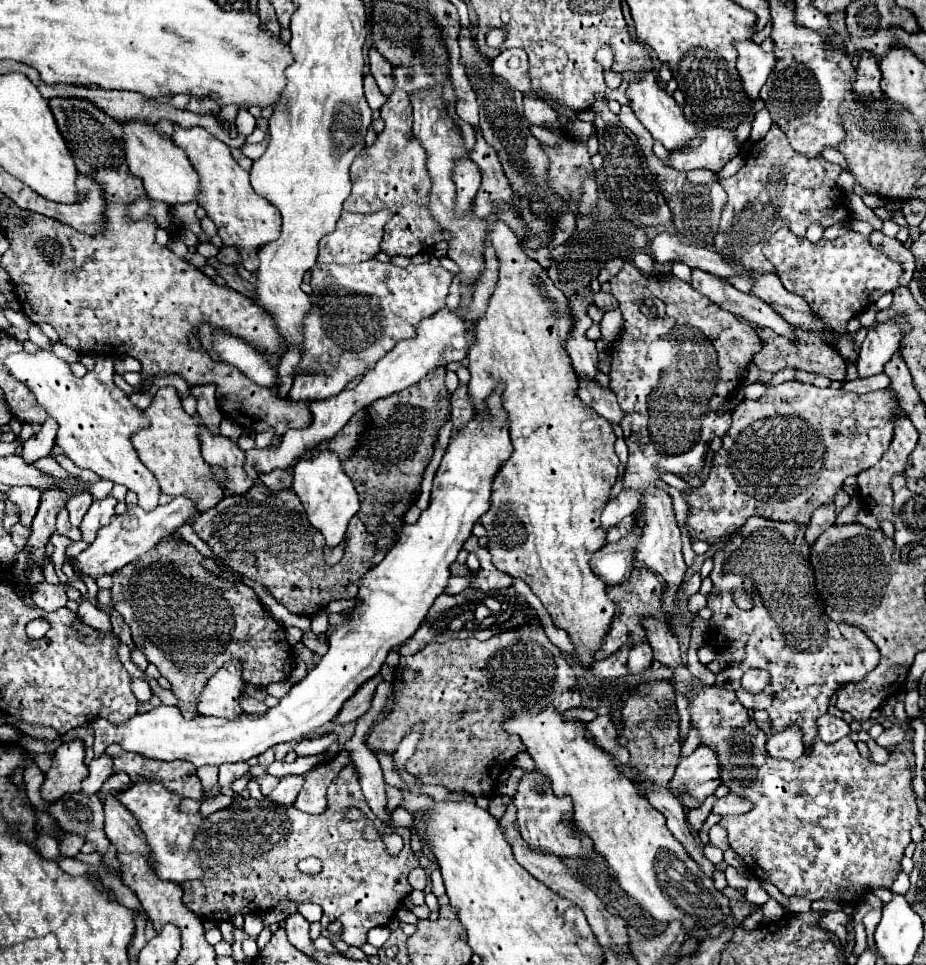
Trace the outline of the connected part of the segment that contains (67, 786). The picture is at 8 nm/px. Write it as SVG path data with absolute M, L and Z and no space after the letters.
M71 740L71 742L65 742L61 744L55 752L53 752L53 764L51 764L51 770L45 774L45 782L41 786L41 796L47 800L47 802L53 802L57 798L61 798L65 792L79 792L81 790L81 782L83 778L87 776L87 766L83 762L85 758L85 746L81 740Z

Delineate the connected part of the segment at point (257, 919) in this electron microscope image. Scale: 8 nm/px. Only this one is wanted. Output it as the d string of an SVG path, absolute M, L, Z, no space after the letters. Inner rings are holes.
M247 914L245 916L245 924L243 924L243 930L249 938L257 938L263 930L263 920L259 914Z

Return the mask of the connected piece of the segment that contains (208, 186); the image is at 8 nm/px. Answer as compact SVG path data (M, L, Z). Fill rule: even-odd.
M173 124L173 136L171 140L185 150L191 164L201 176L201 182L205 184L205 194L199 194L197 202L207 210L207 216L217 224L219 236L225 246L237 246L241 250L241 264L253 272L259 266L259 260L255 258L255 252L259 246L275 240L279 236L281 218L275 206L271 206L265 198L255 194L255 190L249 184L249 172L243 170L233 154L231 148L217 140L213 134L203 130L201 126L193 128L181 128L179 124Z

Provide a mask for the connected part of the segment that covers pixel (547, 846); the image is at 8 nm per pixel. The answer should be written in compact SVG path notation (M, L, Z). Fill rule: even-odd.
M537 770L525 772L519 782L517 794L513 796L513 804L517 808L517 826L523 840L531 846L531 850L551 852L559 858L589 858L593 850L593 842L585 838L577 838L579 834L569 826L571 818L571 798L557 798L551 790L551 782Z

